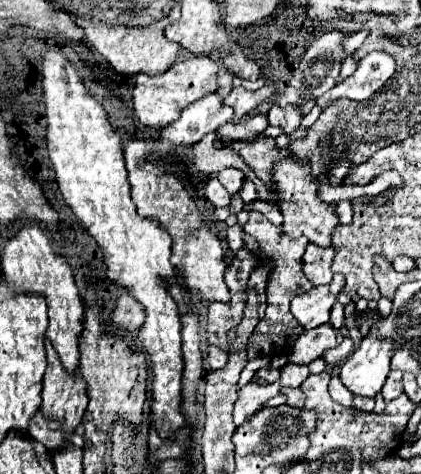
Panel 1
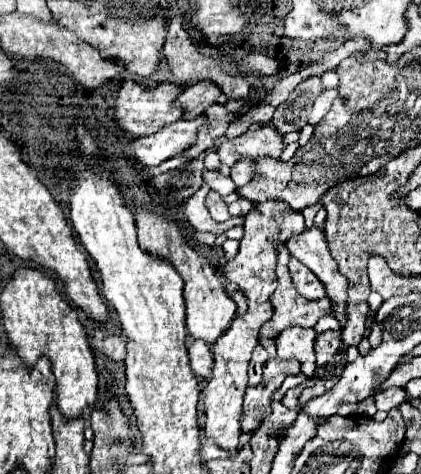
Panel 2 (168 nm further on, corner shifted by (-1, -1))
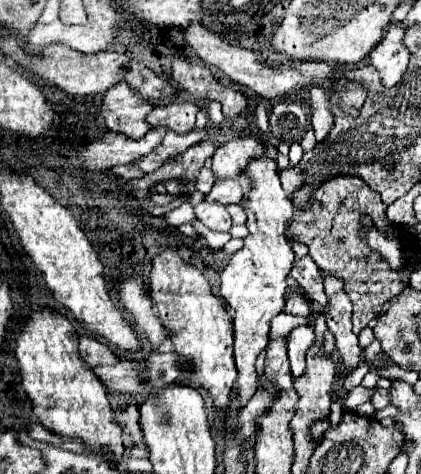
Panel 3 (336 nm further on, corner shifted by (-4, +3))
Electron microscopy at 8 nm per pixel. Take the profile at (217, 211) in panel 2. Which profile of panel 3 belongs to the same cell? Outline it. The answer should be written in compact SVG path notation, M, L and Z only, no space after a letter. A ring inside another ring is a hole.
M203 200L201 204L195 206L195 214L211 230L229 232L229 228L231 228L231 216L229 216L225 204L221 204L221 202Z

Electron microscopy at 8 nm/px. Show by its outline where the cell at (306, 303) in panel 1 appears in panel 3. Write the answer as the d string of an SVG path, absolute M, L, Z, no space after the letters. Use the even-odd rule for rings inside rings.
M297 326L291 330L287 338L287 348L289 348L289 360L291 360L291 374L293 378L301 376L305 372L307 364L307 350L313 346L315 336L311 326Z

